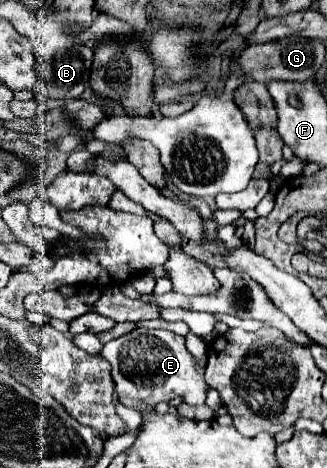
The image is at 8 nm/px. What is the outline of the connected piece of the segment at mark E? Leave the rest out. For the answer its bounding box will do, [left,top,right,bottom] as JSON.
[101,329,211,409]

